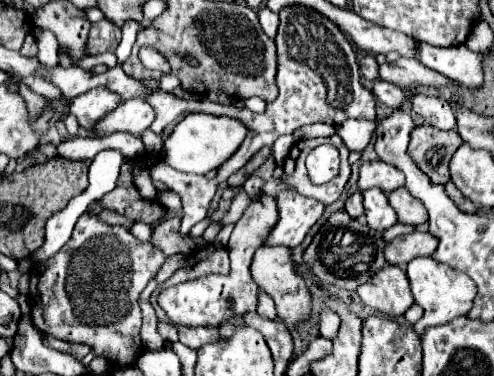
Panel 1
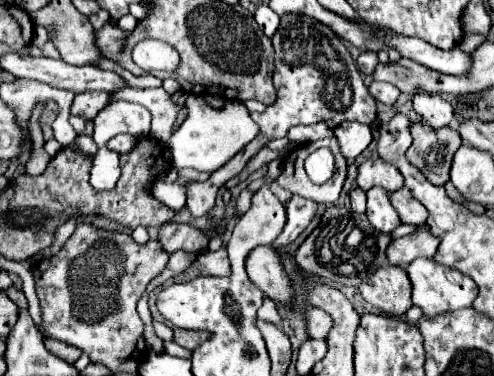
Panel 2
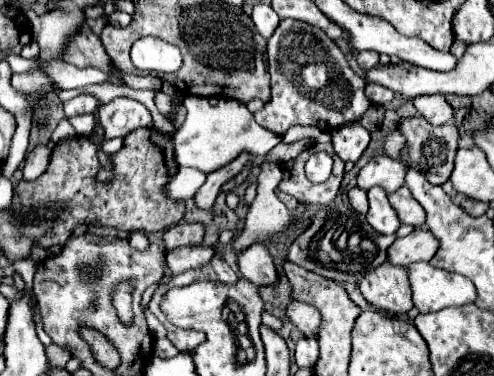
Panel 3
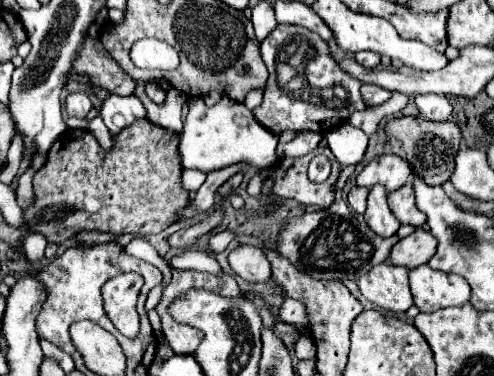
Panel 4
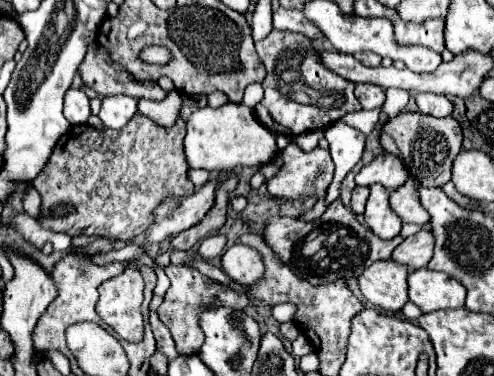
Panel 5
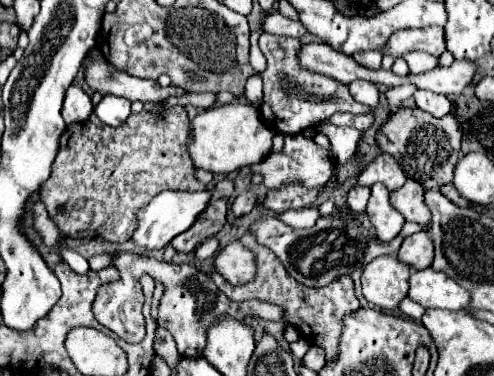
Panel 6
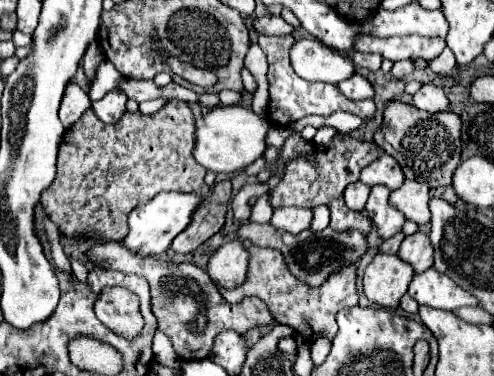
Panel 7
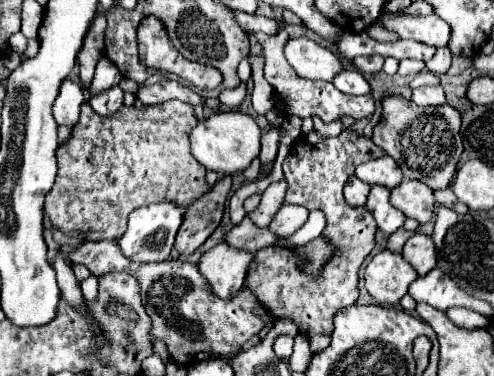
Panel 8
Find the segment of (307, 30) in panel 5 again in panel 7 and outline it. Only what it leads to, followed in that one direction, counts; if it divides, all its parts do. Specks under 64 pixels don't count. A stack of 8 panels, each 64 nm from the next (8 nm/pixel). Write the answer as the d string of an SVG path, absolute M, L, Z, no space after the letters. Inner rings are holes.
M270 14L258 18L254 22L254 26L256 26L256 30L260 34L276 34L276 36L282 36L282 34L292 34L294 32L294 28L288 22L284 22L282 16L270 16Z

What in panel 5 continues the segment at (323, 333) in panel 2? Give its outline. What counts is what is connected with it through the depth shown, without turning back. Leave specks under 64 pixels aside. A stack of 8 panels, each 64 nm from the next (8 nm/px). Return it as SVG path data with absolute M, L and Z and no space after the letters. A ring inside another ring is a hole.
M286 302L286 304L278 304L278 306L272 306L272 316L278 320L278 322L294 322L294 316L296 316L296 306Z

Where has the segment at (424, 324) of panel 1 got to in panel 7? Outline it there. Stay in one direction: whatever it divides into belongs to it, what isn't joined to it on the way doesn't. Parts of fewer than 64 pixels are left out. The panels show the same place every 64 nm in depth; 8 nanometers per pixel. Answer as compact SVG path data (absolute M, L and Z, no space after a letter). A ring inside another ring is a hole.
M428 268L426 272L414 274L408 294L424 306L440 310L456 310L462 306L476 306L476 298L454 284L448 276Z

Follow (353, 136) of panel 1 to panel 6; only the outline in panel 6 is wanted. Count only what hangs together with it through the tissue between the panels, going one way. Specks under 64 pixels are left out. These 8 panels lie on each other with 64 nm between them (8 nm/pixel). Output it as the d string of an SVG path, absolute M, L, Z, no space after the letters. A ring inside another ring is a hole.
M322 124L322 126L318 126L318 130L328 136L330 156L332 156L336 166L342 166L342 164L346 164L348 160L352 160L356 156L360 140L362 140L360 130L334 126L334 124Z

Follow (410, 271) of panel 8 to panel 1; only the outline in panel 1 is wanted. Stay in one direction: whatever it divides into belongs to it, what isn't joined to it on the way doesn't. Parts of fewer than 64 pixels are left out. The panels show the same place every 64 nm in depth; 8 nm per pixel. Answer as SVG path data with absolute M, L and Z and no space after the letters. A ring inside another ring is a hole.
M390 264L376 272L366 284L358 286L356 292L366 306L392 318L402 316L414 304L406 272Z

